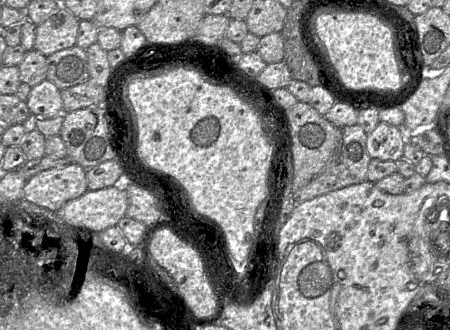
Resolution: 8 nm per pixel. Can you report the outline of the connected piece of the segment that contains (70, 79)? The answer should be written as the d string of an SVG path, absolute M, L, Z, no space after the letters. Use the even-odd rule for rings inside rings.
M75 45L48 56L47 79L60 90L90 79L86 49Z

